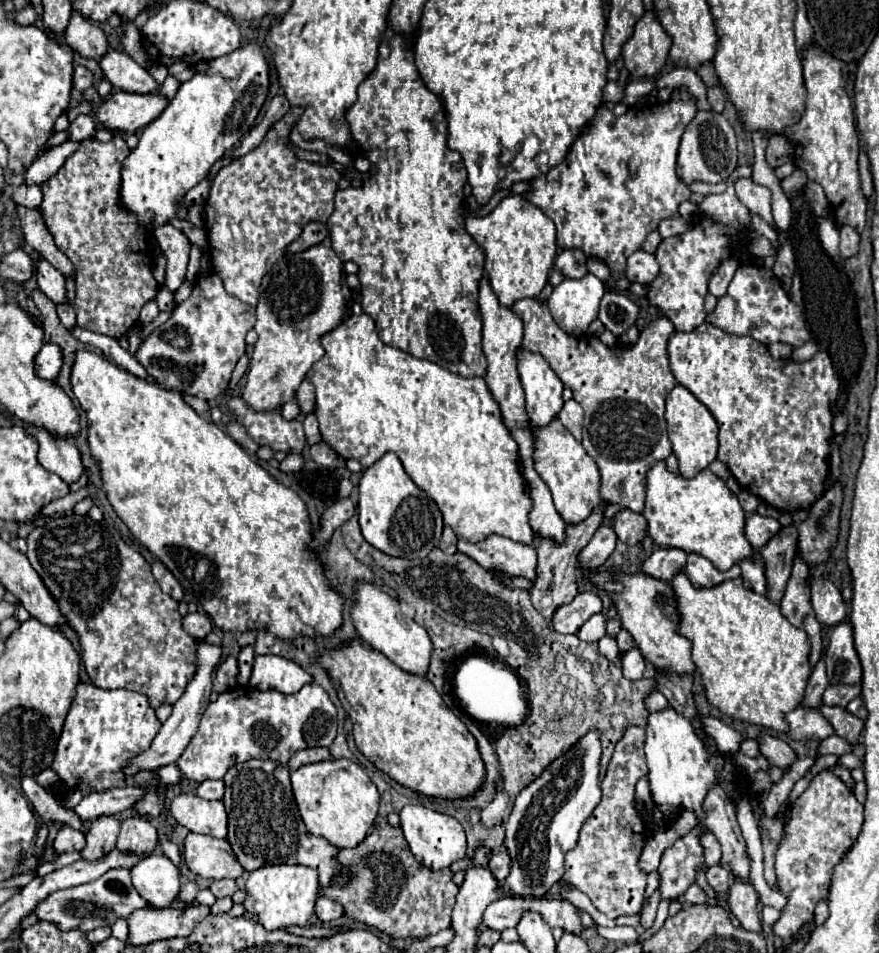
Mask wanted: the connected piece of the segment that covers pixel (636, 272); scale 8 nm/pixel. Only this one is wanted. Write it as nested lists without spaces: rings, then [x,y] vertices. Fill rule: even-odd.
[[[638,250],[628,258],[626,266],[626,278],[630,282],[640,282],[640,284],[650,284],[660,272],[660,266],[656,258],[644,250]]]

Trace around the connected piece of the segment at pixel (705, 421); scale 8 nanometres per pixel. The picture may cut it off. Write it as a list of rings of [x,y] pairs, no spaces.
[[[680,384],[666,398],[666,422],[668,422],[672,452],[678,458],[678,470],[684,478],[694,478],[700,470],[708,468],[712,460],[716,460],[718,424],[710,414],[710,410],[702,402],[698,402],[690,390],[686,390]]]

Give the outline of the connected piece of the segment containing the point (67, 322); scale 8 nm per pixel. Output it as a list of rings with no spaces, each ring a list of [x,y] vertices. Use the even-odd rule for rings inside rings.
[[[56,304],[56,312],[60,322],[70,330],[72,326],[76,326],[76,316],[74,316],[74,308],[68,304]]]

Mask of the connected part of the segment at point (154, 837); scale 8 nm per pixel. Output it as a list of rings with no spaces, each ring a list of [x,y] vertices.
[[[130,816],[122,822],[116,848],[124,854],[146,858],[158,848],[158,832],[148,818]]]

